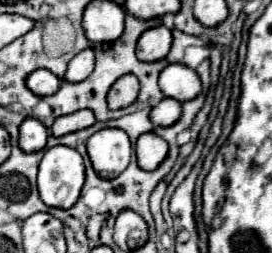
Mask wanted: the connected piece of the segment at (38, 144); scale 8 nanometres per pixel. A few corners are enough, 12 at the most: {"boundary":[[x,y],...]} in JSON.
{"boundary":[[33,117],[19,125],[25,153],[45,149],[47,127]]}

